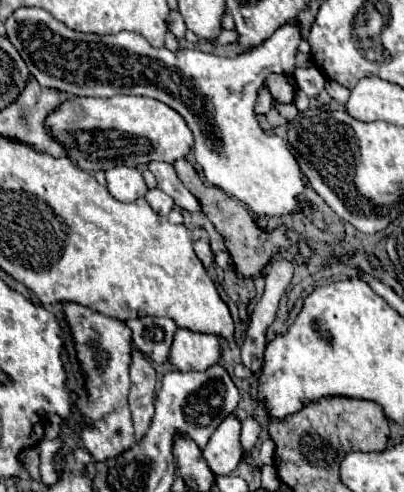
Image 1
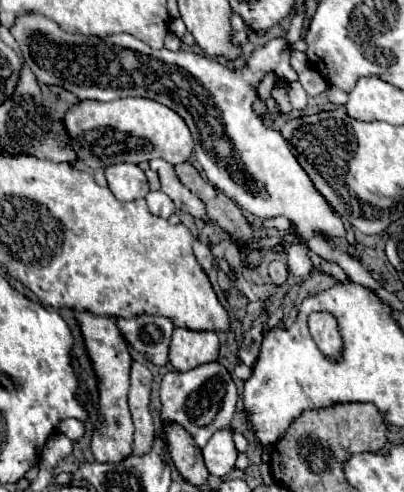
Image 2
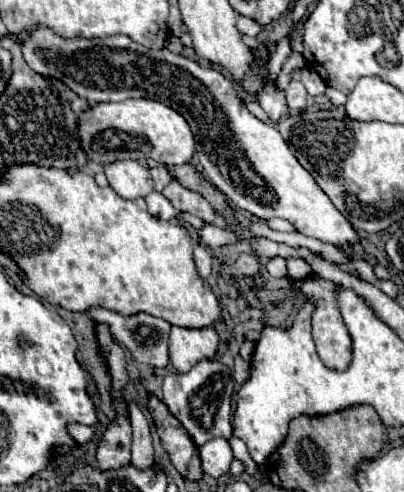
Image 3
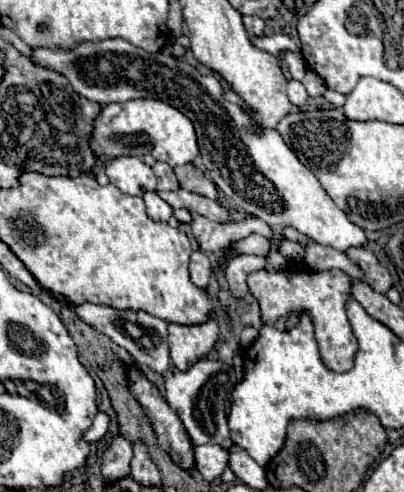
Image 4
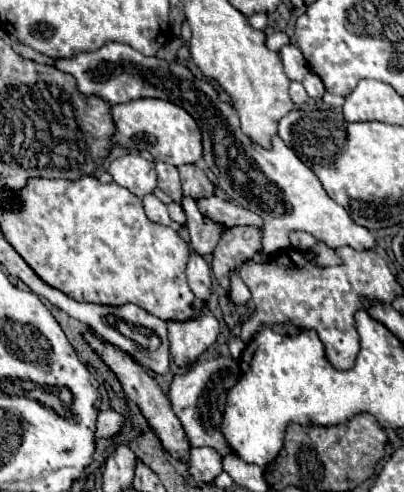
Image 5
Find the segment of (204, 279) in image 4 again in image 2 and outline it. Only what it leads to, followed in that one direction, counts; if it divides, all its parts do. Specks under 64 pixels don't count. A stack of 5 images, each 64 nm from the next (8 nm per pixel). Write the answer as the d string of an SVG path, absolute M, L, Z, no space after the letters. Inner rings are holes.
M196 240L196 242L194 242L194 256L196 256L198 264L202 266L202 270L208 274L208 272L210 272L210 268L214 266L214 258L212 258L210 248L208 248L206 244L202 244L200 240Z

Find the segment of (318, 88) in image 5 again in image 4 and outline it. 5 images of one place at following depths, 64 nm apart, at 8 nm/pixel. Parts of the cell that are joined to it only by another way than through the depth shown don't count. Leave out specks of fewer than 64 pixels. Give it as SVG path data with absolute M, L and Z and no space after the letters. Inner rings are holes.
M308 70L308 72L306 72L306 76L304 76L302 84L306 86L306 90L308 90L308 94L310 94L312 98L322 96L322 94L326 92L326 84L324 84L324 80L322 80L316 72L312 72L312 70Z

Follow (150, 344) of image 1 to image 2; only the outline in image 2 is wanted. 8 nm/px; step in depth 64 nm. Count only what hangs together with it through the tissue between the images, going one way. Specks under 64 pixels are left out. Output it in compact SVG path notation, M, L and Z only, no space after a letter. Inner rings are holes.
M140 314L134 318L114 318L124 340L140 352L148 362L164 366L168 362L168 346L172 336L172 322L168 318Z

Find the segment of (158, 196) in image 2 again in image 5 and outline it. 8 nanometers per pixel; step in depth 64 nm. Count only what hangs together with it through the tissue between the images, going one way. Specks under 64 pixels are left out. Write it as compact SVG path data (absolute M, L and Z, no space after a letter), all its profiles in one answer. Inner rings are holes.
M148 194L148 196L144 196L144 212L146 212L146 216L152 220L152 222L156 222L156 224L164 224L164 226L170 226L170 216L168 216L168 210L166 210L166 204L164 202L160 202L154 194Z

